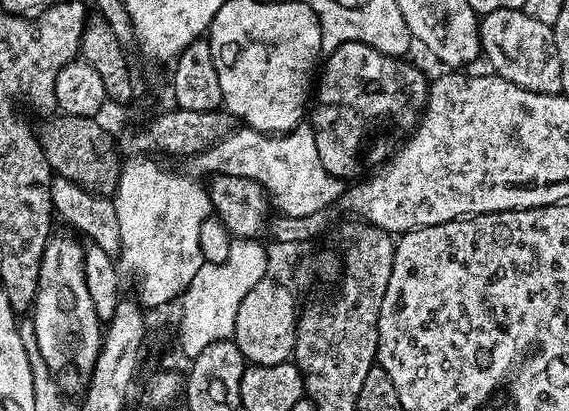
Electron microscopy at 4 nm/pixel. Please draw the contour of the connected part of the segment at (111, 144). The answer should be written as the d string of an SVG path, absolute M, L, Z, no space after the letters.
M51 115L46 118L37 132L41 151L45 151L45 159L49 159L49 167L55 177L64 177L77 183L91 193L100 193L103 197L111 197L119 185L121 154L116 138L94 117L69 117Z

